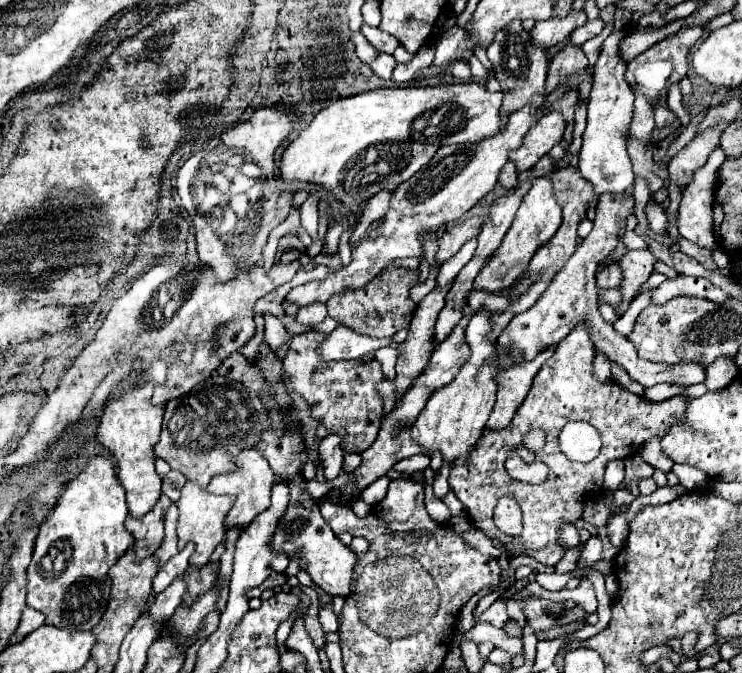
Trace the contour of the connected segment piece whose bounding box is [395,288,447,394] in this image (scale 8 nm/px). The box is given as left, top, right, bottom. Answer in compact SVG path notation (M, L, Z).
M435 288L431 294L427 294L427 298L423 298L423 302L417 306L413 314L407 340L399 348L395 378L397 394L405 394L429 362L429 354L433 350L433 326L439 310L445 306L445 294L447 290Z

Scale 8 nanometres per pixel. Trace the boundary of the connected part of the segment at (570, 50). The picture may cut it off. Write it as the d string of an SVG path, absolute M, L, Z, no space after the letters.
M567 44L551 60L551 66L549 66L549 72L547 72L545 92L547 94L553 92L563 82L563 76L567 76L569 72L575 72L575 70L581 70L585 66L587 66L587 56L583 54L583 50L579 46Z

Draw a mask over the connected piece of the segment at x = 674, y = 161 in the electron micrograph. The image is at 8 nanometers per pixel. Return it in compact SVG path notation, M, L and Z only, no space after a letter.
M709 128L703 134L697 134L677 156L673 156L667 164L669 178L677 186L687 186L691 182L691 174L707 162L707 156L711 154L713 148L719 146L719 136L725 130L721 128Z

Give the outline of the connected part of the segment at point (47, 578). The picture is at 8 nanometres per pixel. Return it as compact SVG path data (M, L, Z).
M91 456L87 458L87 464L85 468L67 484L65 492L59 496L55 508L51 510L51 514L47 516L47 520L41 524L39 528L39 536L37 536L37 542L35 542L35 550L33 550L33 560L27 568L27 606L39 610L45 614L45 622L55 626L55 628L63 628L63 630L91 630L95 628L95 624L103 618L103 612L107 608L107 602L109 602L109 588L111 588L111 582L109 582L109 568L119 560L119 556L123 556L127 552L129 546L133 546L133 536L131 532L125 530L123 522L127 518L127 502L125 502L125 488L121 486L119 478L117 478L117 472L115 472L115 464L107 458L107 456Z

